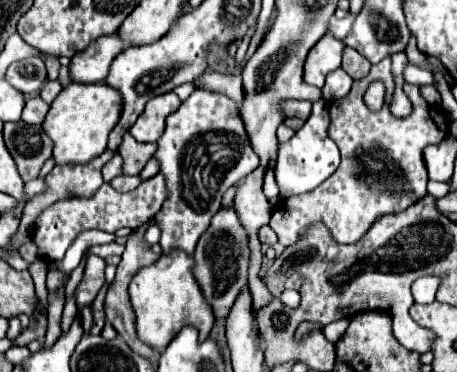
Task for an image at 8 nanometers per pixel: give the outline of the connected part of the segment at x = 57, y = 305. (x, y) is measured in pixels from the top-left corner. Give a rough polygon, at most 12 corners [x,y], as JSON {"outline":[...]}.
{"outline":[[48,296],[46,344],[60,336],[64,296]]}

